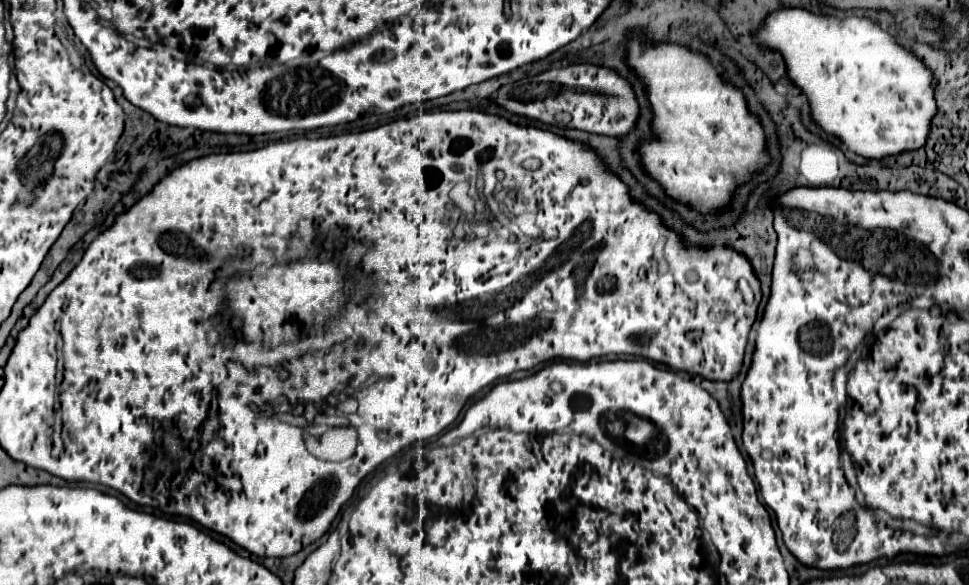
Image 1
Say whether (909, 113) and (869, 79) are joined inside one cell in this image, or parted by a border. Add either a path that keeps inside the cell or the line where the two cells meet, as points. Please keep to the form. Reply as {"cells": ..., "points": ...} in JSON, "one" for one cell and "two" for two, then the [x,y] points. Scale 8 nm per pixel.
{"cells":"one","points":[[898,118]]}

